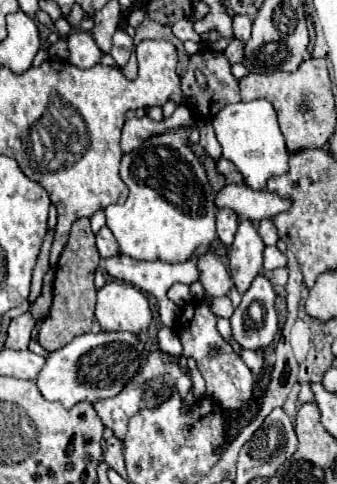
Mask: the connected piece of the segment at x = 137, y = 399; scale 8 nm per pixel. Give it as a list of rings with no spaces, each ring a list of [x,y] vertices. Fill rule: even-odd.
[[[152,351],[146,359],[146,363],[140,369],[140,375],[136,375],[136,379],[132,379],[132,383],[128,383],[128,387],[124,387],[124,391],[112,399],[102,399],[98,401],[94,407],[102,419],[102,423],[106,427],[110,427],[114,431],[116,437],[124,437],[126,435],[126,425],[128,419],[140,409],[140,407],[154,407],[156,403],[162,403],[168,395],[170,389],[178,389],[180,395],[188,395],[192,387],[192,377],[190,373],[182,373],[178,367],[178,361],[174,361],[170,355],[162,353],[162,351]]]

